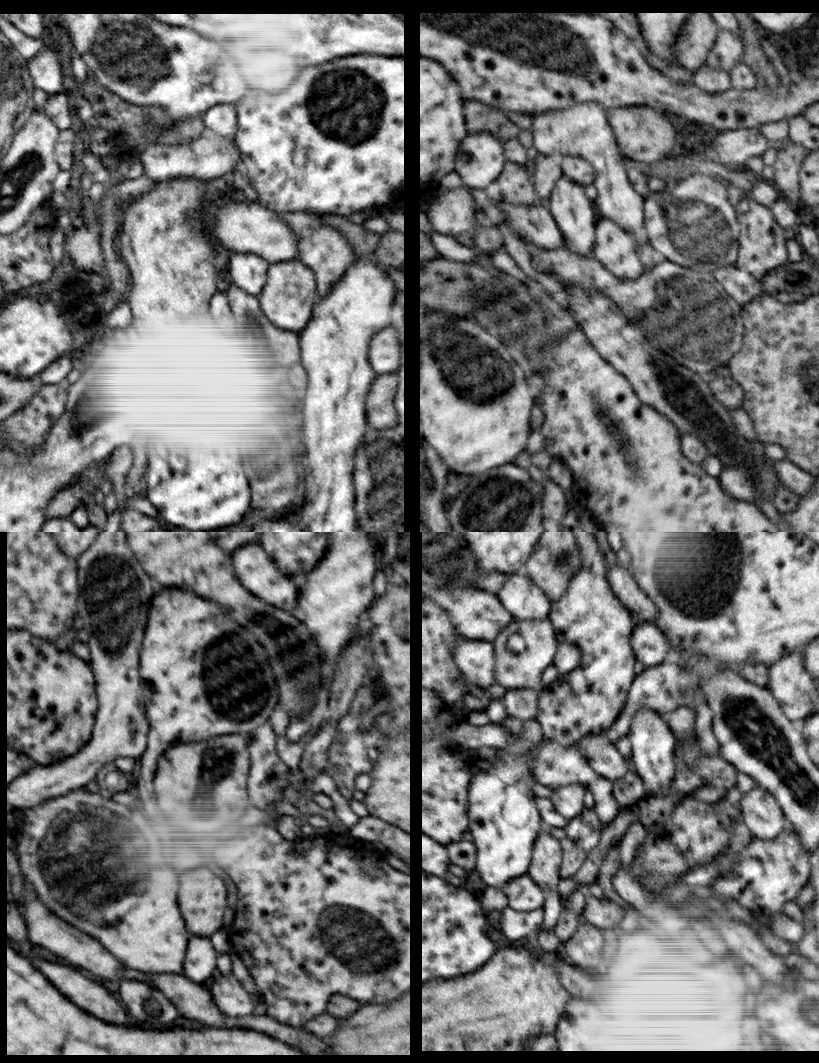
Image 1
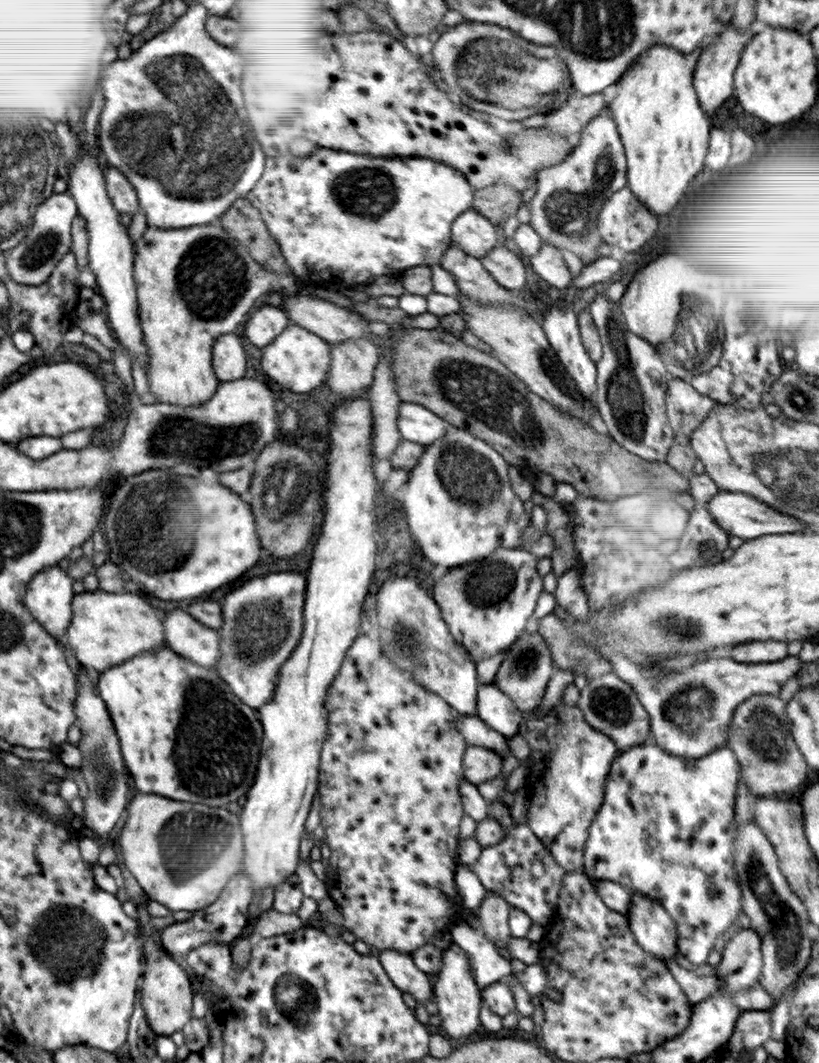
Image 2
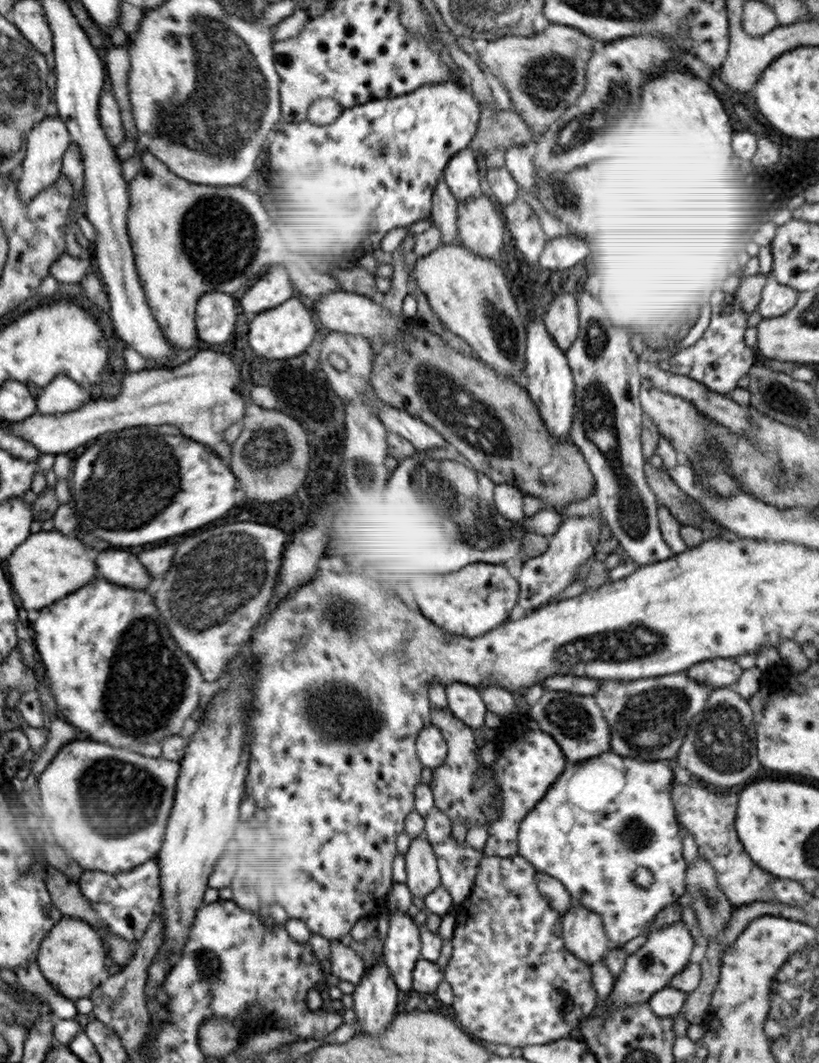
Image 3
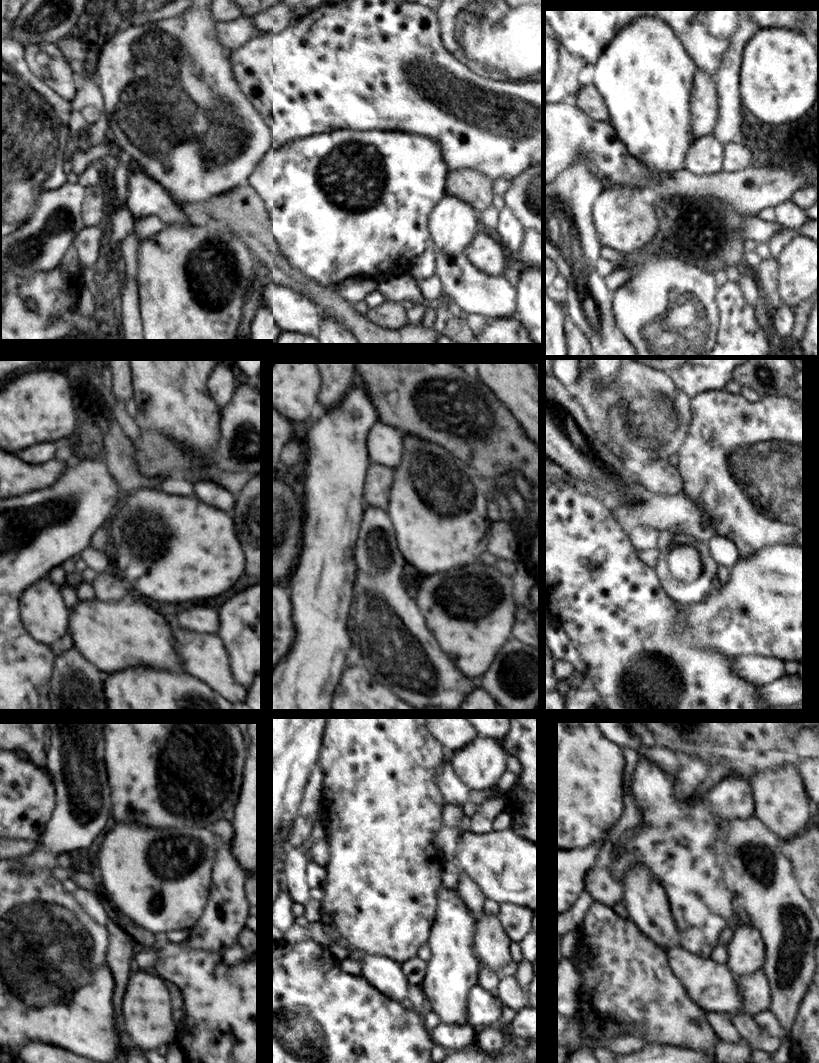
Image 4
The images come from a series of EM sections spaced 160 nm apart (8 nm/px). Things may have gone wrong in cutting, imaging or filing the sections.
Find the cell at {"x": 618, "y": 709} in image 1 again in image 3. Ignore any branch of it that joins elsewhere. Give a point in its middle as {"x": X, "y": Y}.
{"x": 529, "y": 761}

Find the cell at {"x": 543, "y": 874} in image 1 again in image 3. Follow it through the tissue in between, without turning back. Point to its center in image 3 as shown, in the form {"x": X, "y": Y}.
{"x": 423, "y": 876}

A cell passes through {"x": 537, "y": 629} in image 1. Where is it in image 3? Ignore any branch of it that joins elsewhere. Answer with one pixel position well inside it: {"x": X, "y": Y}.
{"x": 432, "y": 748}

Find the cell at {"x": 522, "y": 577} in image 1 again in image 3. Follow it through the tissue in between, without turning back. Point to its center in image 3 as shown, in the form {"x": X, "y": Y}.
{"x": 466, "y": 703}

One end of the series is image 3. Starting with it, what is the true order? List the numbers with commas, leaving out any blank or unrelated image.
3, 2, 4, 1

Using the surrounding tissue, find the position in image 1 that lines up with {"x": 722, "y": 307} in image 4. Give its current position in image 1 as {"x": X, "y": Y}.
{"x": 743, "y": 213}

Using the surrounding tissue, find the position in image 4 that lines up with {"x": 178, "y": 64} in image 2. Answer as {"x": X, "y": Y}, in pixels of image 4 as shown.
{"x": 187, "y": 43}

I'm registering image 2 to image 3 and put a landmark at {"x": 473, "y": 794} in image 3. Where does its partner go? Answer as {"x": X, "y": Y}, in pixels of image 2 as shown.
{"x": 529, "y": 806}

